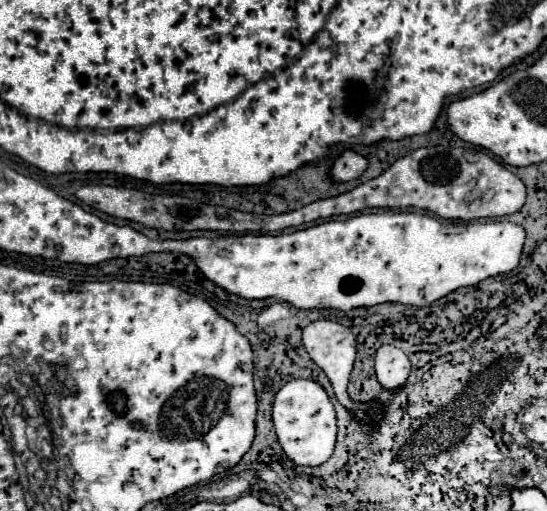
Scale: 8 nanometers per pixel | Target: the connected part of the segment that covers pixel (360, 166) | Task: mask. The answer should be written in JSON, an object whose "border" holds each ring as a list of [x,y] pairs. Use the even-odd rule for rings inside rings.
{"border":[[[345,150],[343,154],[339,154],[331,168],[329,168],[329,178],[333,182],[349,182],[349,180],[355,180],[359,178],[369,166],[369,160],[353,150]]]}

